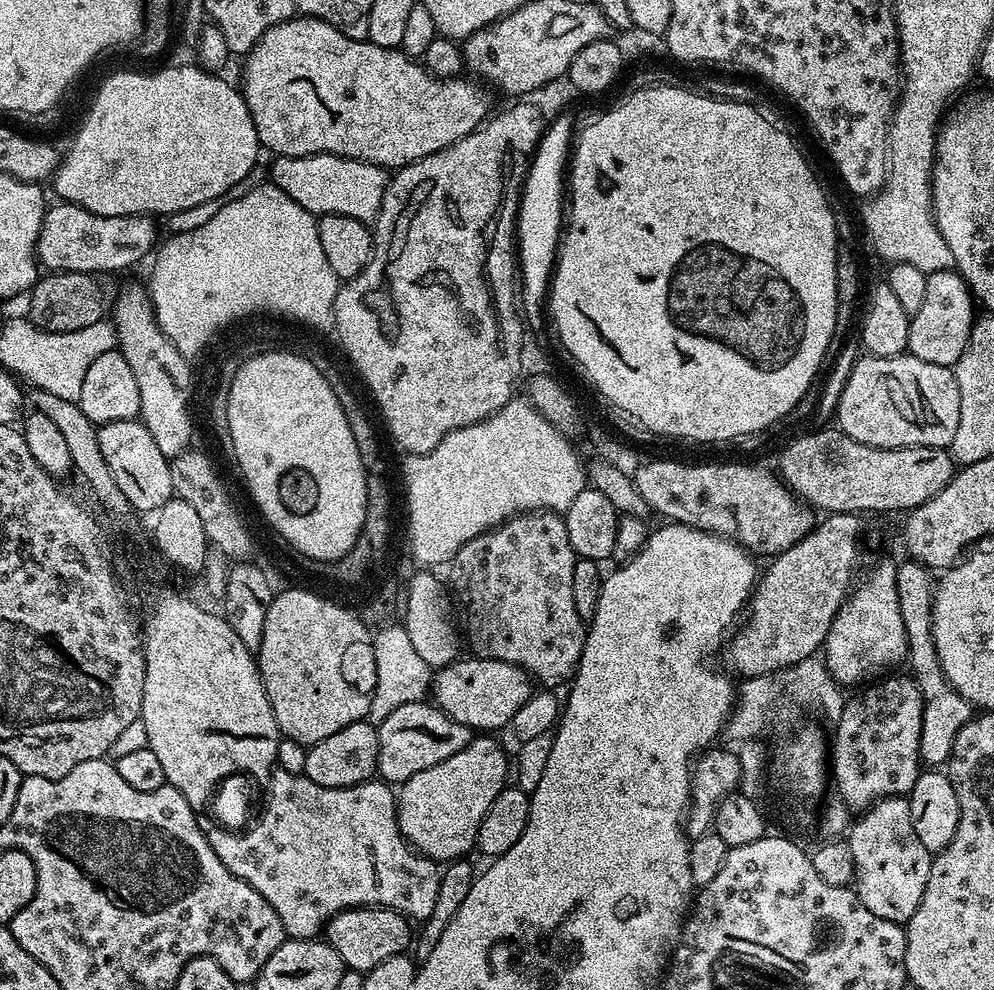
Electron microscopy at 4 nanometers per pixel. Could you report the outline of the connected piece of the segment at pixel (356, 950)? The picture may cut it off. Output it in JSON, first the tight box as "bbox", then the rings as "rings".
{"bbox":[326,908,409,973],"rings":[[[346,908],[328,921],[326,939],[330,946],[334,946],[334,950],[338,950],[345,969],[366,973],[374,970],[374,966],[386,962],[386,958],[394,958],[409,951],[408,924],[409,917],[392,908]]]}

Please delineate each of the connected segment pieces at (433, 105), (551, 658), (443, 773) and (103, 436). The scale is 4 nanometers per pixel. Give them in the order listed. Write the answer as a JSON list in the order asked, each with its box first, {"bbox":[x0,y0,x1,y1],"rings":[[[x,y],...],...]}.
[{"bbox":[242,16,489,170],"rings":[[[295,16],[293,20],[282,22],[278,26],[270,26],[262,38],[243,57],[244,60],[244,84],[242,91],[244,101],[250,110],[250,118],[254,118],[254,130],[258,130],[258,138],[265,149],[268,148],[276,156],[317,156],[318,154],[330,154],[331,156],[345,156],[351,160],[361,160],[377,164],[385,170],[399,170],[412,164],[416,160],[426,158],[470,134],[479,128],[485,120],[489,119],[488,92],[489,89],[483,83],[475,79],[464,80],[460,76],[441,78],[433,76],[427,71],[419,59],[413,58],[400,48],[383,48],[373,44],[371,40],[352,40],[346,34],[342,34],[333,24],[325,20],[319,20],[316,16]]]},{"bbox":[446,510,586,686],"rings":[[[547,510],[521,512],[463,544],[447,565],[446,580],[455,607],[456,604],[460,607],[460,616],[464,619],[463,639],[464,636],[468,639],[469,646],[476,651],[473,653],[482,660],[516,664],[529,677],[540,679],[544,686],[571,681],[584,653],[586,635],[586,620],[579,616],[574,604],[573,581],[577,559],[566,534],[563,515]]]},{"bbox":[396,735,510,862],"rings":[[[477,735],[446,762],[438,762],[438,766],[430,766],[430,770],[422,770],[399,785],[396,817],[400,833],[423,856],[451,862],[467,857],[467,852],[476,848],[478,826],[482,826],[490,802],[510,780],[510,756],[492,736]]]},{"bbox":[96,419,173,513],"rings":[[[139,419],[102,424],[97,427],[96,433],[102,458],[106,458],[106,466],[110,466],[110,474],[114,474],[122,494],[126,494],[137,513],[155,513],[167,500],[173,499],[172,465],[169,457],[158,450],[154,438],[150,438],[150,430],[146,430]]]}]

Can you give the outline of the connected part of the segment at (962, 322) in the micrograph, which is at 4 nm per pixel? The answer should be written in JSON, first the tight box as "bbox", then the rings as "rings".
{"bbox":[908,271,974,368],"rings":[[[955,271],[927,273],[926,299],[922,307],[910,316],[910,338],[908,352],[922,358],[922,362],[934,362],[947,368],[955,366],[962,358],[968,345],[974,323],[974,297],[968,291],[963,276]]]}

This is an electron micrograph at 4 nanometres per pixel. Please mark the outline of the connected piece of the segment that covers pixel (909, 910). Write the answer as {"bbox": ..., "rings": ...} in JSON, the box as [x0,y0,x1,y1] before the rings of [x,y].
{"bbox":[846,796,933,926],"rings":[[[891,796],[859,813],[851,821],[846,832],[850,850],[854,854],[856,879],[854,891],[860,897],[866,910],[878,914],[878,918],[889,920],[901,926],[907,925],[908,919],[918,910],[918,902],[922,902],[922,894],[926,894],[926,878],[930,878],[930,866],[933,853],[922,846],[918,834],[914,834],[914,822],[910,822],[910,806],[903,796]]]}

